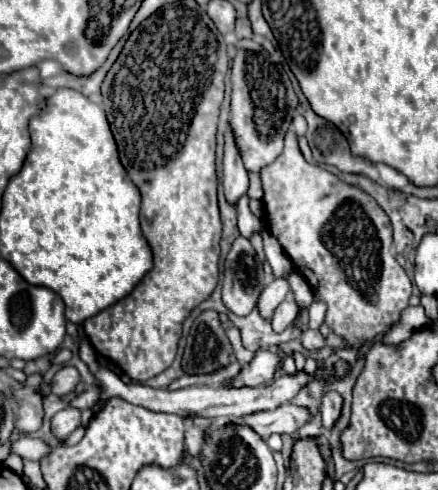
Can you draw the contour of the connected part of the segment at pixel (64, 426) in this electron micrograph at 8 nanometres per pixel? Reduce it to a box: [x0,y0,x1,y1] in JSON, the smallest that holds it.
[50,407,80,439]

